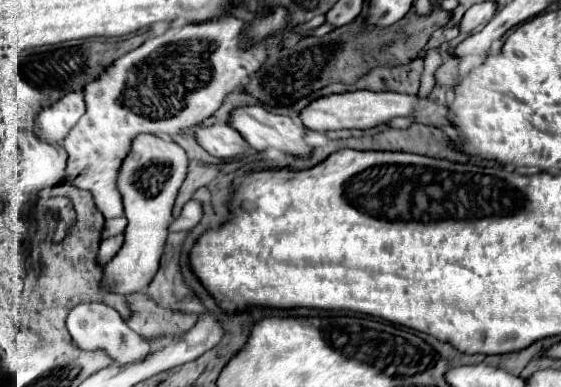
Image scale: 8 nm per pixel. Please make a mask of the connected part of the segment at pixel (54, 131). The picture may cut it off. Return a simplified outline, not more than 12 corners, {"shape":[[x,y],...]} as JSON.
{"shape":[[67,93],[35,119],[37,137],[59,145],[83,113],[83,93]]}

